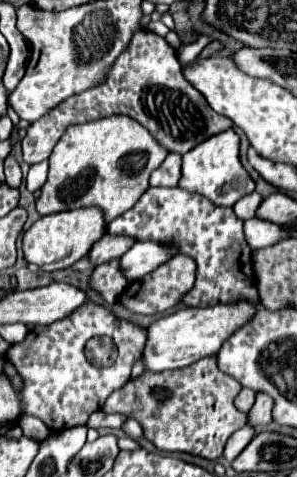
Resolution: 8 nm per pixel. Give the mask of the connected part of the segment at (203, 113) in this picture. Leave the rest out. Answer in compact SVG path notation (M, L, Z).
M142 29L130 41L128 51L124 51L114 63L106 83L62 101L58 107L28 127L28 133L22 139L24 161L34 165L48 159L68 125L96 121L112 113L130 115L140 125L144 125L162 147L180 155L210 139L210 135L232 129L232 121L210 109L204 95L182 75L176 49L170 47L164 37Z

